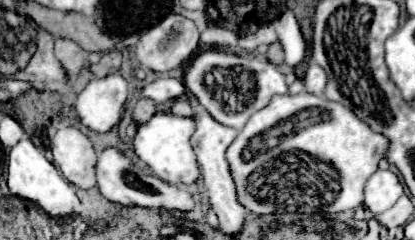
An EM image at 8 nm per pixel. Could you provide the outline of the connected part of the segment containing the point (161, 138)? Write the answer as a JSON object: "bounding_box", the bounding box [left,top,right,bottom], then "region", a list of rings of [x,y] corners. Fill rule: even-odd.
{"bounding_box":[133,113,199,185],"region":[[[155,113],[149,123],[137,129],[137,137],[133,139],[135,153],[141,161],[147,163],[151,173],[173,185],[191,185],[199,179],[199,163],[189,145],[191,131],[195,131],[195,123],[191,117],[177,117],[173,113]]]}

